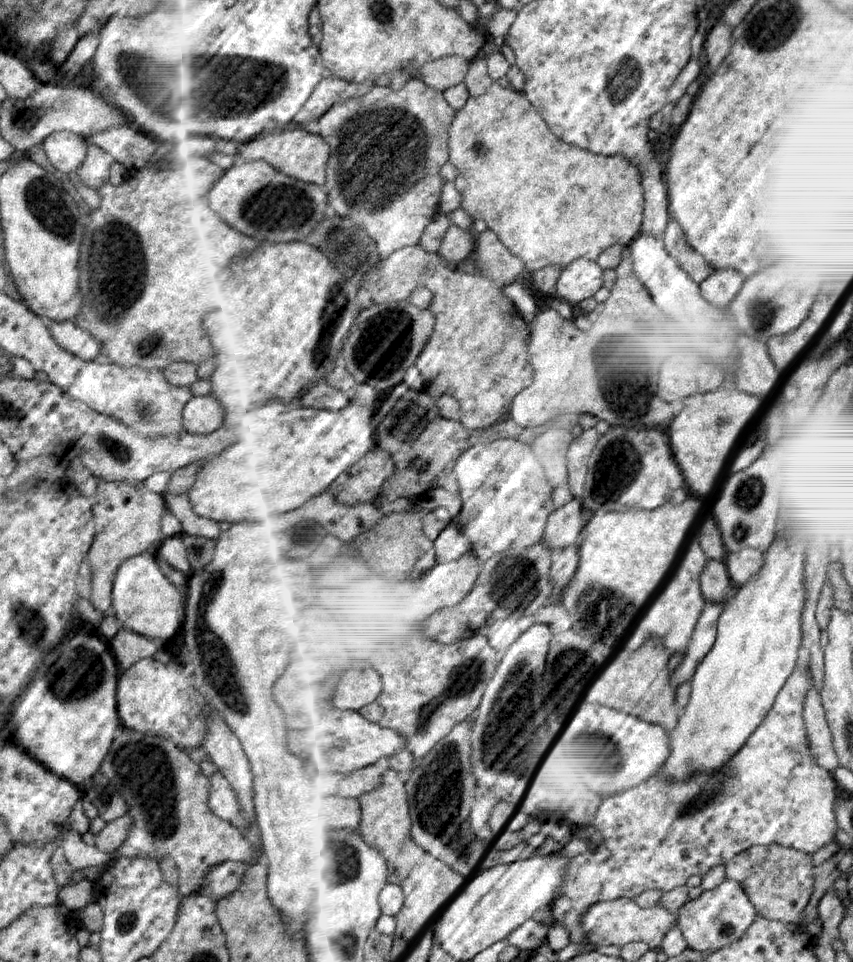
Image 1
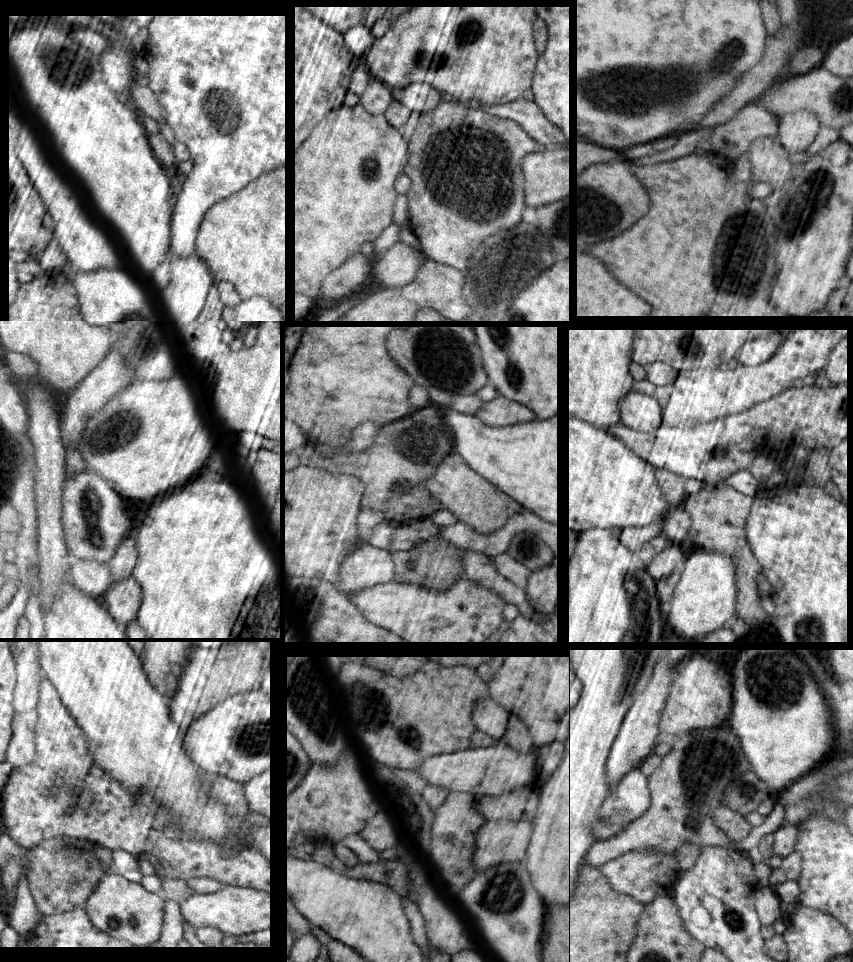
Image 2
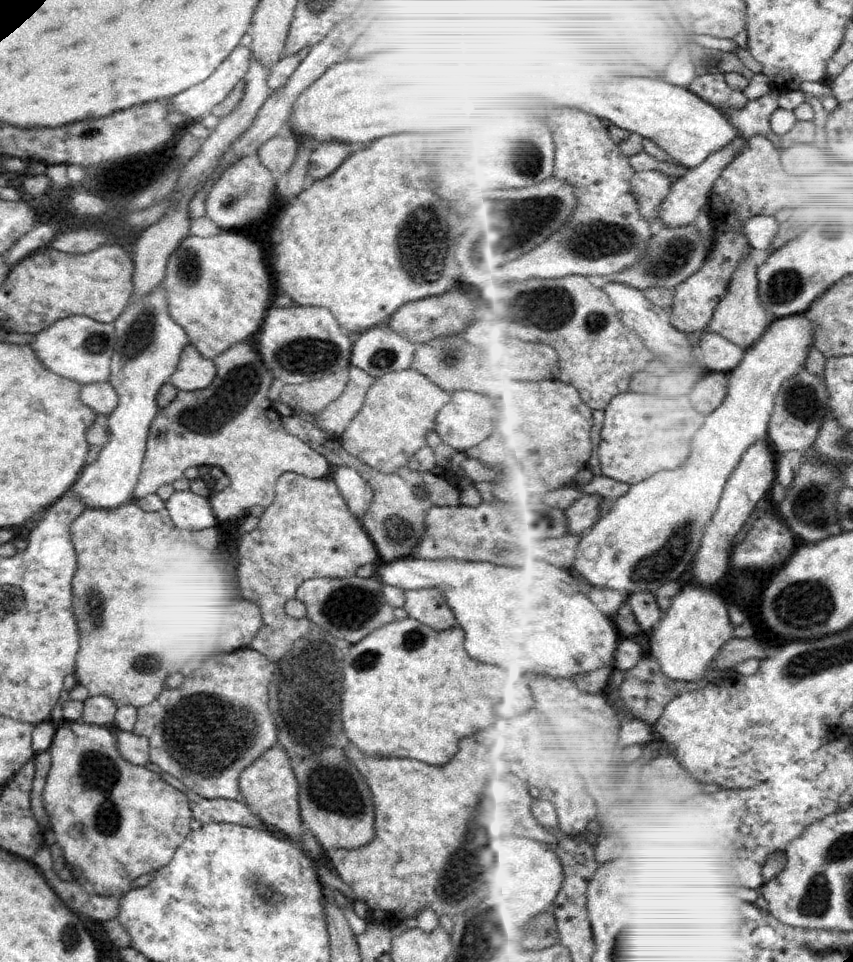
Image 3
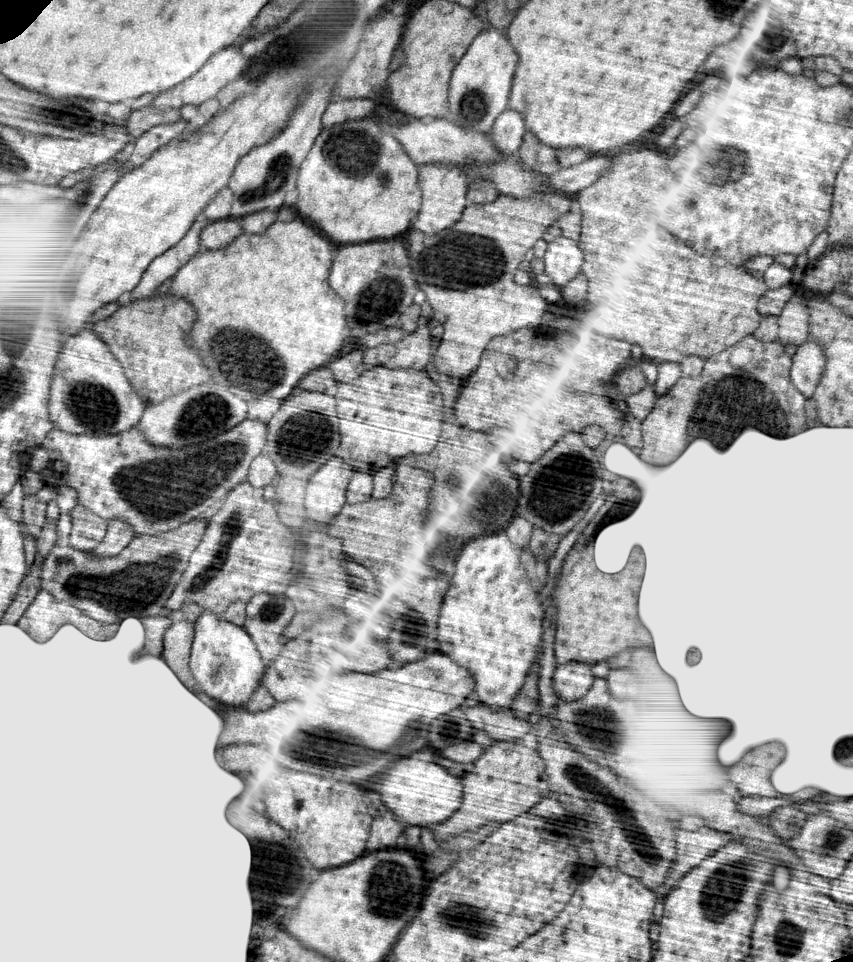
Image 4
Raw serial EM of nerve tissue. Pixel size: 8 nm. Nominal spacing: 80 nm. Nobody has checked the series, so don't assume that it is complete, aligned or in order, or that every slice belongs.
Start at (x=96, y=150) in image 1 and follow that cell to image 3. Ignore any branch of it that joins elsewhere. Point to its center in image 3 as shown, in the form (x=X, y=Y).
(x=418, y=951)

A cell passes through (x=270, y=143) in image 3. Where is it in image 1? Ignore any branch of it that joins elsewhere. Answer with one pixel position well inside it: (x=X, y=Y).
(x=743, y=566)

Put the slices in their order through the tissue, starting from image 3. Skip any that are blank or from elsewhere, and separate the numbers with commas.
3, 2, 1, 4

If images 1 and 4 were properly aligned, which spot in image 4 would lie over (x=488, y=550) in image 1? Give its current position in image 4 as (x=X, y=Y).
(x=342, y=446)

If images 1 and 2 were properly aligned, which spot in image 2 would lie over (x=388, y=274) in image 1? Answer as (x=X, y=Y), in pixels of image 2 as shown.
(x=468, y=291)

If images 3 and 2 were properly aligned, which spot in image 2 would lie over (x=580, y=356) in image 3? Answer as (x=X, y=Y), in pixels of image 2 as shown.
(x=426, y=696)

